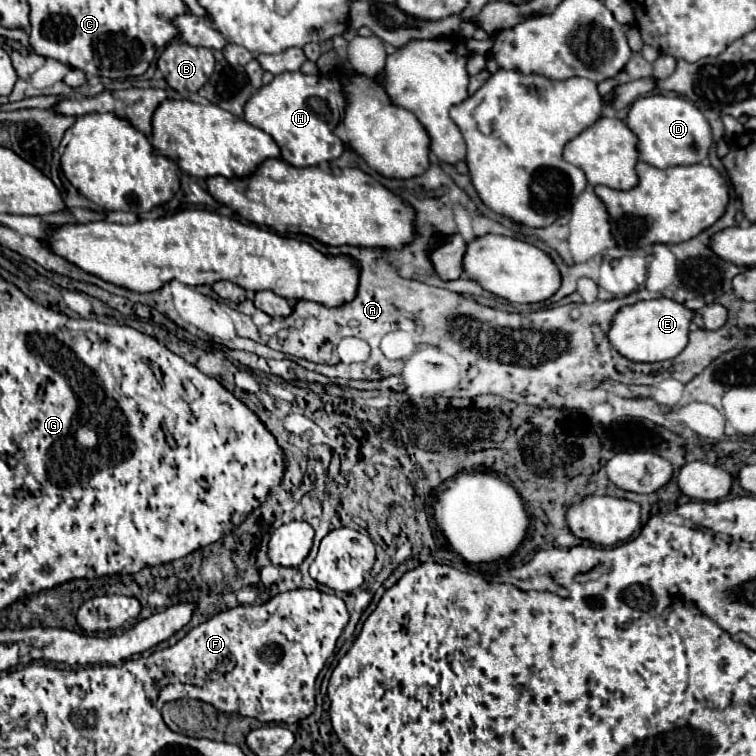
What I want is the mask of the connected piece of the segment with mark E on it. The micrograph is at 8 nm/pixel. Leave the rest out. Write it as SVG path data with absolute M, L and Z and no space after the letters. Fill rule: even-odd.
M669 298L659 300L643 300L633 306L625 306L617 312L613 326L609 330L609 340L623 354L625 358L633 362L661 362L675 358L675 354L681 354L687 346L689 330L691 330L691 318L693 312Z

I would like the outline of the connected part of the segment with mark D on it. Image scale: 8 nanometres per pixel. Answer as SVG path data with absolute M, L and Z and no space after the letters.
M653 94L637 98L629 110L627 126L639 138L639 158L655 168L699 164L707 158L713 144L713 134L707 118L699 112L695 104L679 96Z

